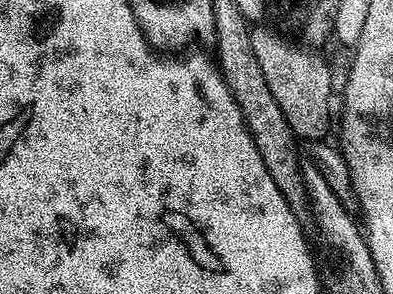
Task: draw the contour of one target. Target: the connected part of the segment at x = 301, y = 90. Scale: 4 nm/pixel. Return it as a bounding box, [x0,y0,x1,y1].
[251,28,334,140]

